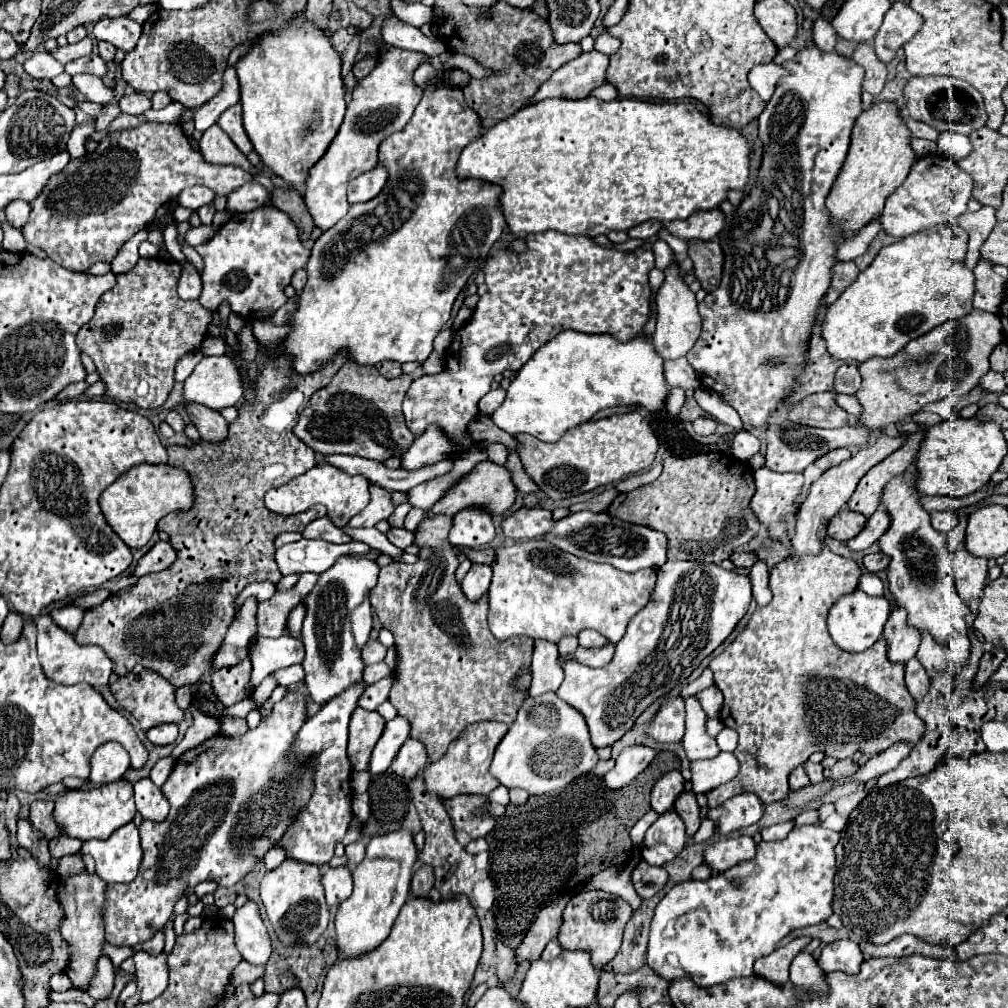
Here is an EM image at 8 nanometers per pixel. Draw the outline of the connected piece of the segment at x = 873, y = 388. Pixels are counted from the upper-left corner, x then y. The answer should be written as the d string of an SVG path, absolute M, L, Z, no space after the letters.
M973 310L961 320L945 322L933 328L923 338L909 342L891 358L869 358L859 364L863 384L855 394L863 412L855 420L871 434L917 414L923 406L943 400L947 396L965 396L979 386L983 374L989 372L989 356L1003 340L1003 326L997 314Z

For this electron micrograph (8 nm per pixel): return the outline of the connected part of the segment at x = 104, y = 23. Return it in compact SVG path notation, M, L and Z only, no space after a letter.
M129 16L125 18L105 18L105 20L99 20L95 26L93 26L93 38L95 40L105 40L105 42L111 42L115 44L117 48L121 50L133 50L137 40L139 40L139 34L141 34L141 26L133 20L129 20Z

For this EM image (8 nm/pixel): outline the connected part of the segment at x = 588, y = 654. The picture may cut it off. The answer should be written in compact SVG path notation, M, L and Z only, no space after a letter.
M605 644L601 648L583 648L583 646L579 646L573 654L559 654L559 664L563 666L565 662L581 662L585 666L599 668L599 666L605 666L605 664L611 662L613 652L615 652L613 644Z

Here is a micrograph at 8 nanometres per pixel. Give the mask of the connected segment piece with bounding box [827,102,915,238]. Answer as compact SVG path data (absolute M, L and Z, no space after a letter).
M891 102L873 104L857 118L851 134L851 148L827 196L827 210L831 212L833 228L839 238L855 236L861 228L881 216L887 198L901 186L915 162L909 142L911 132L903 124L897 106Z

